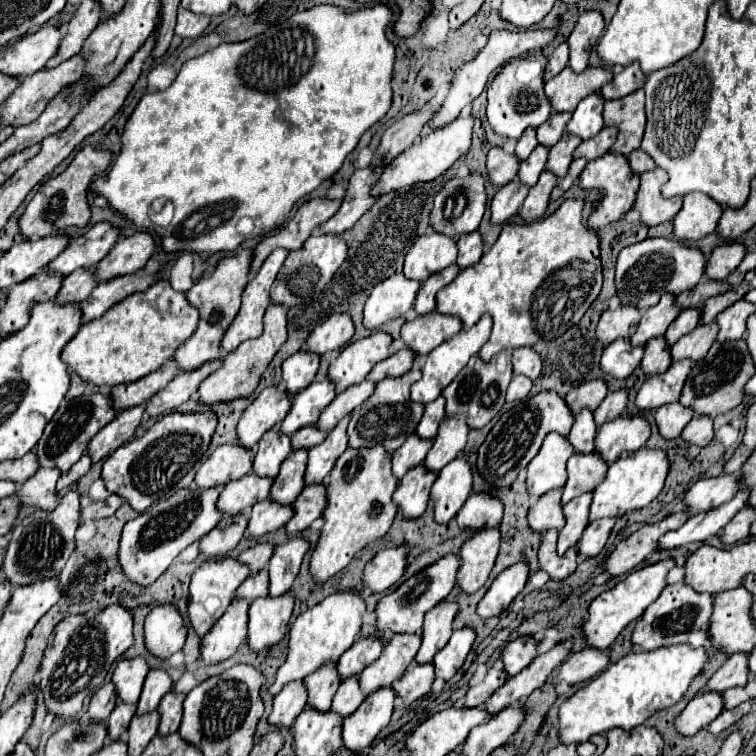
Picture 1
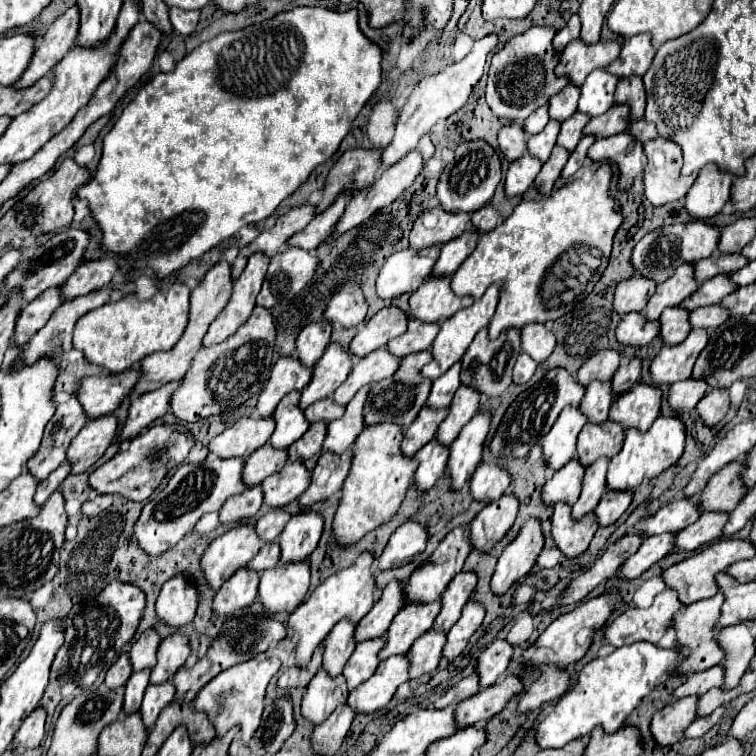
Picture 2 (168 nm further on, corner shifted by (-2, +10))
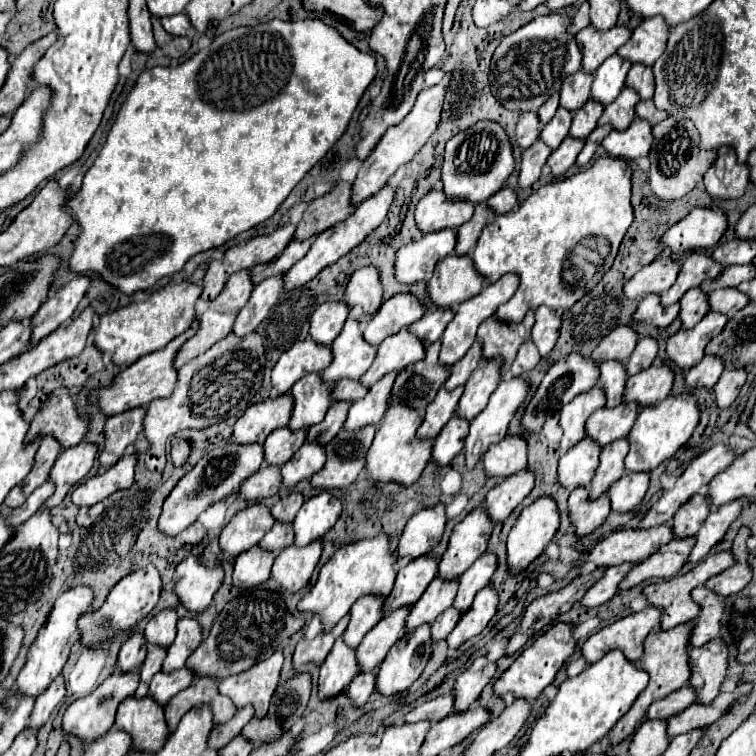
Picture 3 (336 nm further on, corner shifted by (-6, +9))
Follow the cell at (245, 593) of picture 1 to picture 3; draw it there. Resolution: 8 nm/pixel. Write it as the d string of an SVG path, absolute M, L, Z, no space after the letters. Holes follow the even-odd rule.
M276 522L274 528L260 540L260 548L270 550L270 552L280 552L280 550L284 550L286 546L292 544L292 538L294 538L292 524L290 522L288 524Z

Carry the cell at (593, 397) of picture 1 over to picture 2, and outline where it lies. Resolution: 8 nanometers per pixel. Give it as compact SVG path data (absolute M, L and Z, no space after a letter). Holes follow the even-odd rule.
M602 349L600 353L594 353L580 369L578 369L578 381L582 385L588 385L594 379L608 381L616 373L620 365L620 353L614 349Z

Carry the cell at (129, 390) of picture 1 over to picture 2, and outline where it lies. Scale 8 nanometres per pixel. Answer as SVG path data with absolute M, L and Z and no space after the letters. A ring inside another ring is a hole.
M124 371L120 375L96 375L82 377L76 389L76 399L80 401L88 419L98 419L110 415L126 395L134 389L138 381L138 371Z

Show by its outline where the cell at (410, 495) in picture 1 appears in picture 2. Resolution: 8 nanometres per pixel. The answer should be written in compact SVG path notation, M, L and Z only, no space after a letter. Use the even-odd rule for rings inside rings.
M436 437L432 441L428 441L416 453L416 459L420 465L418 465L416 475L414 475L414 485L420 491L428 491L444 475L448 453L450 453L450 447L442 445Z

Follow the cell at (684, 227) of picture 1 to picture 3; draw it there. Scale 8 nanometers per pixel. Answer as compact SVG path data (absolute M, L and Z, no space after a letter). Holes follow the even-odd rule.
M728 148L718 150L716 162L704 176L704 186L710 198L718 200L732 200L740 198L748 186L748 164L740 166L736 156ZM724 162L724 170L722 170Z

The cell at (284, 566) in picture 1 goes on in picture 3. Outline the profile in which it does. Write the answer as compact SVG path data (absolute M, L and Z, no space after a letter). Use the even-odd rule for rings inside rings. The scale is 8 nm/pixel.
M320 492L304 502L294 518L294 544L308 546L322 538L336 522L342 512L340 500L332 492Z

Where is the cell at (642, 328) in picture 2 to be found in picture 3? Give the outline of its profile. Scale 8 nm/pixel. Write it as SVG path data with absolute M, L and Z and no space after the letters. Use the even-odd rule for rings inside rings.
M648 296L638 304L638 310L634 312L632 320L636 324L648 322L656 328L666 328L670 326L674 320L678 318L678 304L670 306L670 308L662 308L660 306L660 296Z

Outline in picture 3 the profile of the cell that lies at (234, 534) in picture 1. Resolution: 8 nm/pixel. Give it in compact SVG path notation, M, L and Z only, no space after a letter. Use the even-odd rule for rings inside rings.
M264 466L256 474L252 474L248 482L240 486L238 496L244 498L246 502L256 502L258 498L264 500L264 498L276 496L278 490L280 490L280 468Z

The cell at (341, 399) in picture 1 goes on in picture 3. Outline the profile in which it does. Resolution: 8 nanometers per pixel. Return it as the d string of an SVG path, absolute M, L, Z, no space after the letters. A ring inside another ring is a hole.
M400 330L396 336L386 338L376 352L372 366L362 374L360 384L370 388L382 376L394 370L404 370L406 366L424 358L424 344L418 338L412 338L408 330Z

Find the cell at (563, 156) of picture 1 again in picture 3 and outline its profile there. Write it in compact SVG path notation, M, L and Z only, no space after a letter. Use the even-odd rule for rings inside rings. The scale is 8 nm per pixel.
M588 100L580 110L576 110L568 136L580 138L580 140L588 138L588 134L596 128L596 122L602 116L602 110L604 110L604 106L600 106L598 102Z

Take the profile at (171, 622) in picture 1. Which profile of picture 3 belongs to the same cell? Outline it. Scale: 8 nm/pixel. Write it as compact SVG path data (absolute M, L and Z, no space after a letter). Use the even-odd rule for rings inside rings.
M202 554L200 558L188 556L176 568L174 594L180 598L182 606L188 612L200 614L210 606L212 596L222 584L222 578L224 572L216 562L216 556L212 554Z

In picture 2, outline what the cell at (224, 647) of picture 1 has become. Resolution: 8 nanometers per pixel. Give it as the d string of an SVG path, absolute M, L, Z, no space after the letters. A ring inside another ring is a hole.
M240 567L232 577L216 591L214 613L216 615L236 615L246 605L250 605L258 595L260 573L252 573L248 567Z

